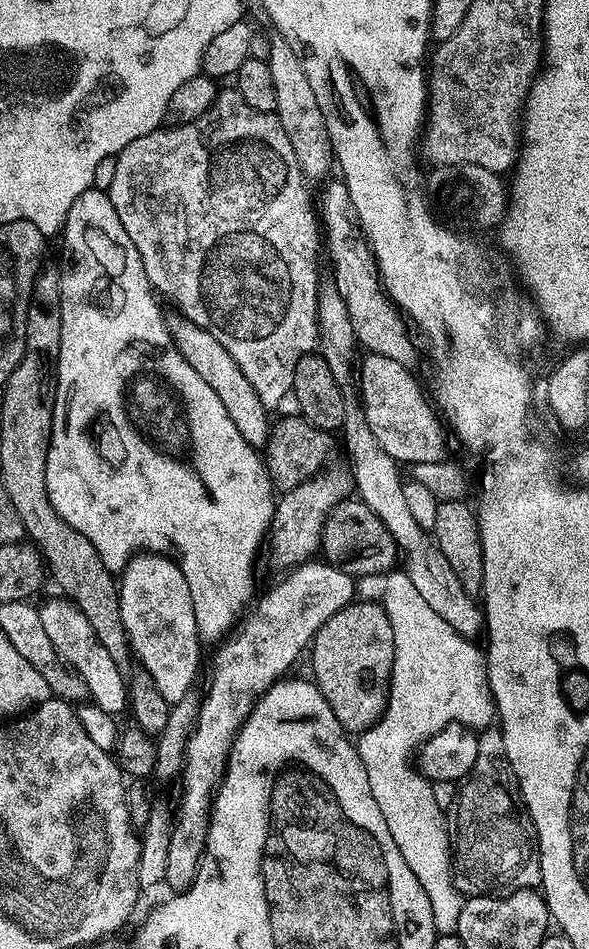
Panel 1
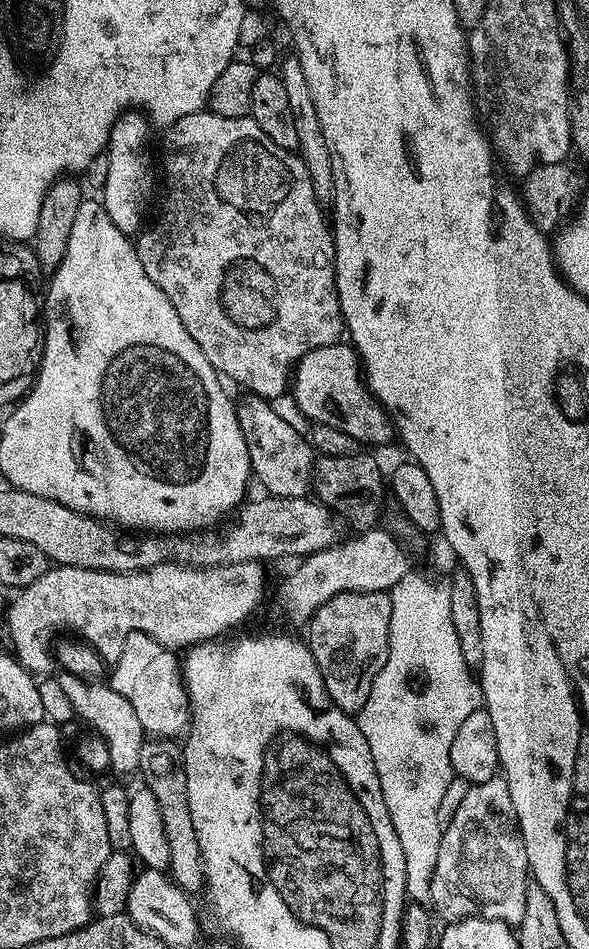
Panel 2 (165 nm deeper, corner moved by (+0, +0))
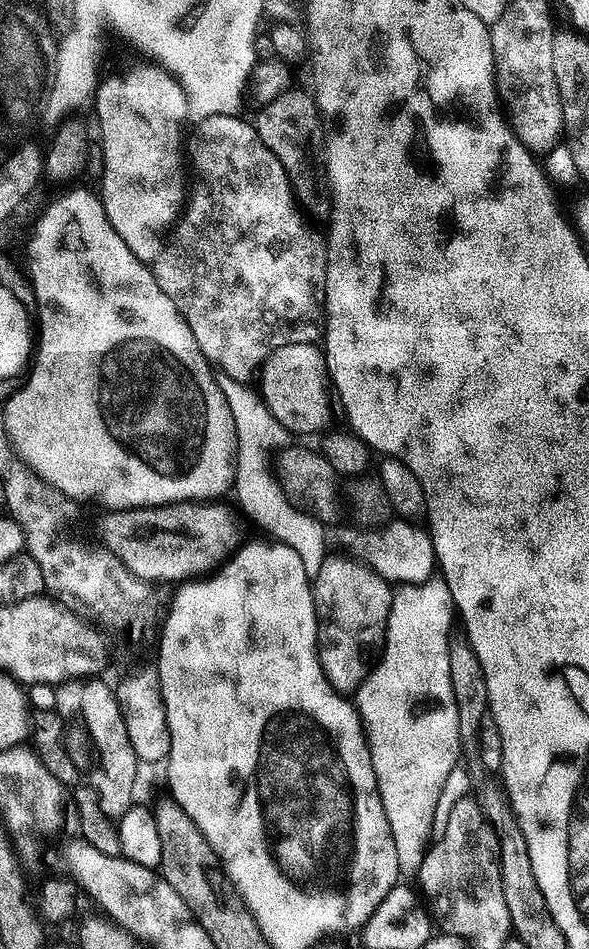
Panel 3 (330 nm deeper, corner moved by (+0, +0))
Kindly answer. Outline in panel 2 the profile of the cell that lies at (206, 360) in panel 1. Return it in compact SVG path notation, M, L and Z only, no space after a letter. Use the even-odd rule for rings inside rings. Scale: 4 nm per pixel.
M249 395L248 401L238 408L240 418L240 429L244 432L244 437L248 443L248 457L252 463L251 475L260 479L263 491L270 496L282 496L284 498L294 498L295 496L308 496L312 486L312 465L314 463L314 449L309 437L294 430L284 419L278 418L274 414L271 403L260 399L259 396Z

